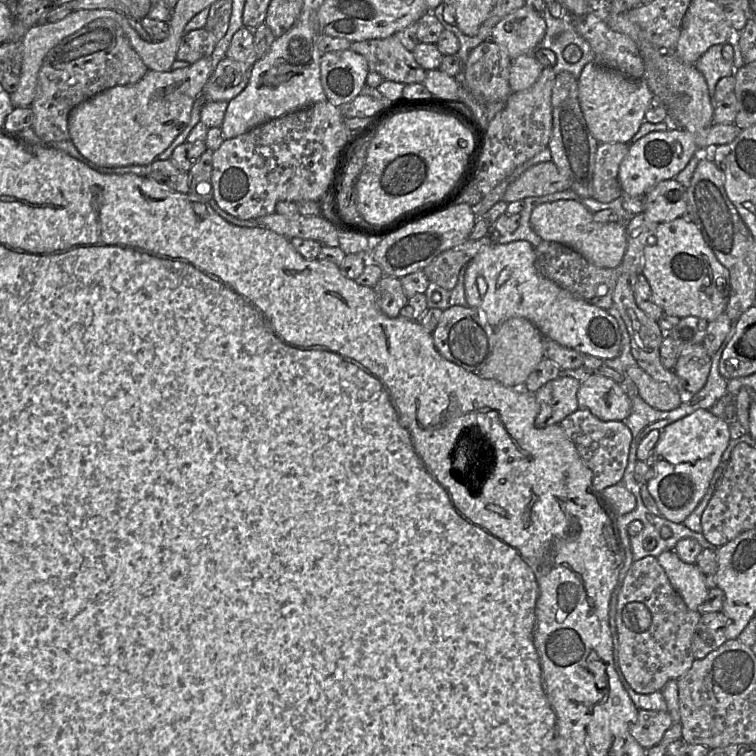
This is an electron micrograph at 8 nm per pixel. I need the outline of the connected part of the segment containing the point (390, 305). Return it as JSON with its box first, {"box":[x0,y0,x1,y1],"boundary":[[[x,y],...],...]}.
{"box":[373,275,408,318],"boundary":[[[384,275],[373,289],[382,312],[390,318],[398,317],[408,301],[400,279]]]}

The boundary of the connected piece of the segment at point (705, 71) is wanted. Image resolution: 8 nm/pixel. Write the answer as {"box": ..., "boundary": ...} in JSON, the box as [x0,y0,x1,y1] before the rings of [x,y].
{"box":[695,44,735,99],"boundary":[[[723,44],[711,46],[695,63],[706,80],[712,99],[718,81],[723,77],[733,76],[735,72],[733,62],[724,59],[722,49]]]}

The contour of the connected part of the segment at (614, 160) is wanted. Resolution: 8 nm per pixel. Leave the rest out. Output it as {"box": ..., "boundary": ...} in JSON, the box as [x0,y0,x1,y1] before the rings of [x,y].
{"box":[592,143,629,203],"boundary":[[[599,143],[593,170],[592,199],[607,203],[622,196],[618,172],[628,150],[629,145],[624,143]]]}

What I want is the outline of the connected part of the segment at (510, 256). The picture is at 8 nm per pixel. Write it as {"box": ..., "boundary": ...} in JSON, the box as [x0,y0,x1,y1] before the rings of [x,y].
{"box":[464,241,621,361],"boundary":[[[527,241],[508,244],[492,243],[483,247],[467,264],[464,286],[469,307],[482,311],[493,327],[498,327],[510,318],[521,317],[530,321],[543,337],[583,355],[594,356],[605,361],[614,359],[620,354],[621,335],[616,320],[607,311],[575,297],[540,275],[535,268],[535,248]]]}

